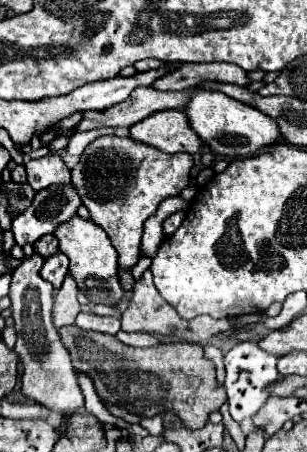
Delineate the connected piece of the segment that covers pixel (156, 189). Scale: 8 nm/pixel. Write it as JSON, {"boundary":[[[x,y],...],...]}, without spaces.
{"boundary":[[[116,135],[98,137],[90,149],[82,153],[80,163],[72,169],[72,183],[78,187],[92,221],[108,233],[122,269],[130,269],[138,263],[144,221],[154,215],[164,199],[180,195],[180,191],[190,185],[192,165],[194,157],[188,153],[168,155],[132,137]]]}

